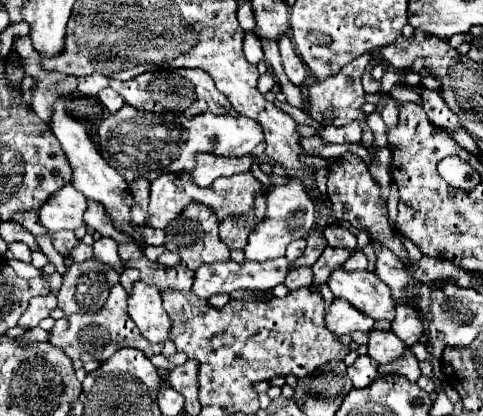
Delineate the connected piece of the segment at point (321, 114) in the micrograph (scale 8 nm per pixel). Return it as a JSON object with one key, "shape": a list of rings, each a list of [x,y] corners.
{"shape":[[[364,53],[362,57],[354,59],[354,61],[348,63],[346,67],[342,67],[338,75],[328,77],[328,79],[322,81],[322,83],[312,83],[312,85],[308,87],[308,113],[310,113],[310,117],[316,119],[318,123],[328,123],[328,121],[332,121],[332,115],[336,115],[336,109],[338,109],[338,113],[348,111],[348,109],[350,109],[350,113],[352,113],[352,109],[354,109],[354,121],[360,121],[360,123],[364,125],[364,129],[362,129],[362,143],[366,145],[367,149],[373,150],[375,148],[372,147],[374,136],[372,131],[366,127],[366,115],[364,115],[364,111],[362,111],[362,107],[364,107],[364,103],[366,103],[366,101],[364,101],[364,89],[362,89],[362,75],[364,75],[364,71],[366,71],[366,65],[368,65],[370,57],[372,57],[372,53]]]}

